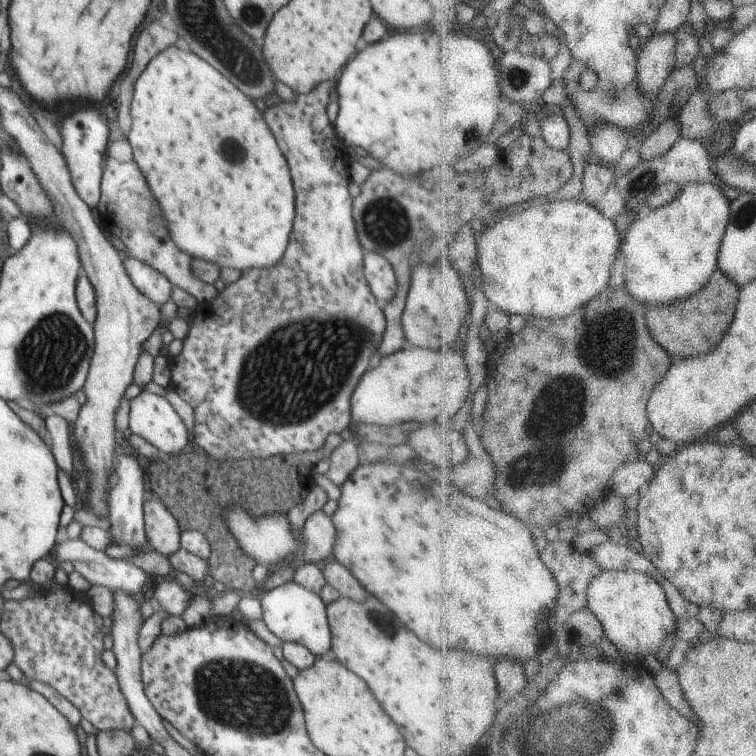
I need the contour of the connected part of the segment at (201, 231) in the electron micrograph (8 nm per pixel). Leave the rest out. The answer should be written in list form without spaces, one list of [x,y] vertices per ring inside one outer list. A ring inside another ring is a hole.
[[[174,45],[162,50],[158,56],[154,56],[150,60],[150,64],[146,66],[146,70],[140,74],[140,78],[134,86],[130,114],[132,114],[132,128],[130,128],[128,140],[134,148],[134,160],[140,166],[154,198],[158,200],[160,206],[164,206],[164,218],[166,218],[170,238],[174,240],[174,244],[182,252],[190,254],[192,258],[208,260],[212,264],[218,264],[220,269],[230,267],[243,272],[252,268],[266,269],[277,265],[284,256],[288,238],[293,229],[296,212],[294,186],[292,186],[288,166],[286,166],[286,158],[282,156],[270,128],[266,126],[266,122],[264,122],[260,110],[254,106],[254,102],[242,90],[238,90],[230,80],[226,80],[226,76],[222,76],[214,66],[210,66],[209,62],[202,60],[192,51],[187,52]]]

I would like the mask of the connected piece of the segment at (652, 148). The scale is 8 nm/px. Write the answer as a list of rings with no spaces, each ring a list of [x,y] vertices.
[[[669,117],[639,145],[645,162],[656,160],[668,154],[682,138],[682,123],[678,117]]]

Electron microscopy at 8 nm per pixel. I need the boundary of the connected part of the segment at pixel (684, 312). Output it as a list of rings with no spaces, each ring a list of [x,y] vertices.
[[[718,269],[710,284],[700,294],[670,306],[654,304],[649,307],[647,319],[652,336],[660,346],[664,346],[672,354],[674,365],[688,358],[708,356],[720,346],[720,342],[724,342],[737,316],[742,290],[738,282],[734,282],[730,276],[722,274]]]

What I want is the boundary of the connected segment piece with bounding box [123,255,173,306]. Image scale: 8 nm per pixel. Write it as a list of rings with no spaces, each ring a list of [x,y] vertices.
[[[128,255],[124,262],[124,268],[132,280],[132,284],[144,294],[148,296],[152,302],[159,306],[170,300],[172,295],[173,284],[164,276],[160,274],[155,268],[149,264],[132,258]]]

